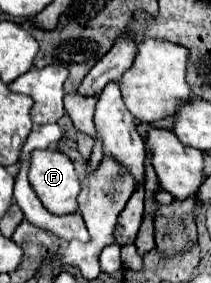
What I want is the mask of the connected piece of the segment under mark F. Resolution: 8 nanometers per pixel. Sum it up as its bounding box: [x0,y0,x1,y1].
[28,149,80,215]

